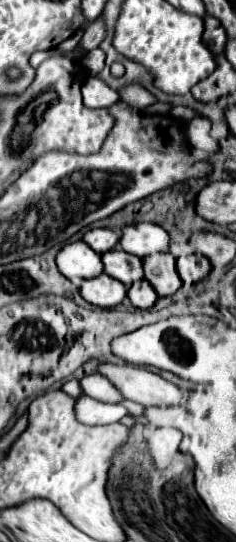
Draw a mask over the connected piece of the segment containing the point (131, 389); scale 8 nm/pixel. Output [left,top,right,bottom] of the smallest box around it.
[97,363,185,405]

